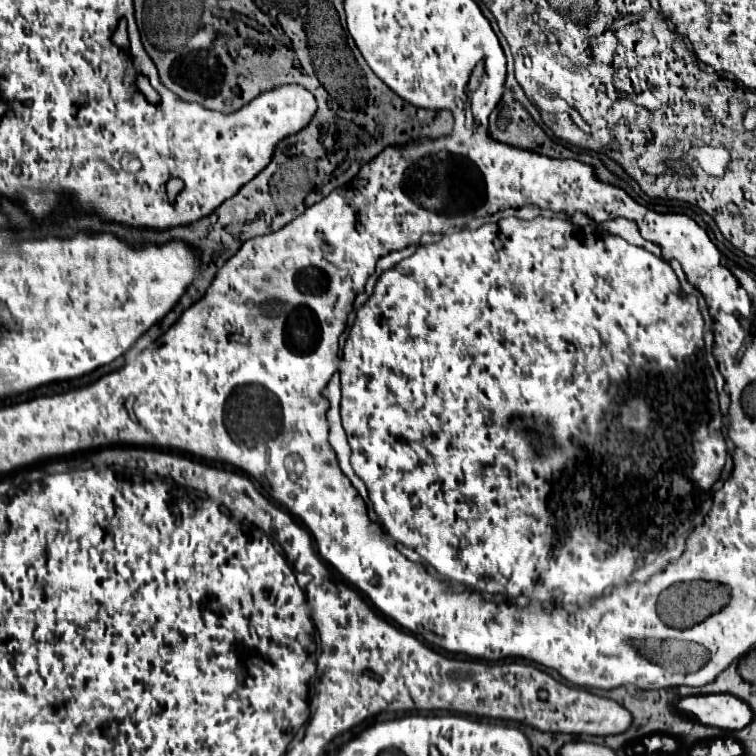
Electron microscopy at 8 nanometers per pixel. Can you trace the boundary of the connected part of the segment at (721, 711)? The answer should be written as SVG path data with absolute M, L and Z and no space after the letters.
M729 693L685 697L677 701L677 709L699 723L721 727L727 731L743 729L755 717L749 703Z

